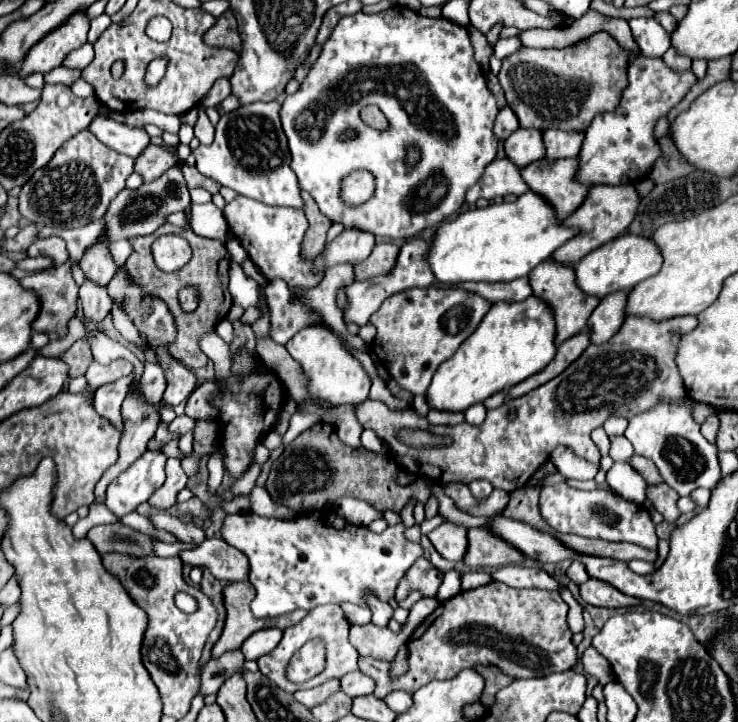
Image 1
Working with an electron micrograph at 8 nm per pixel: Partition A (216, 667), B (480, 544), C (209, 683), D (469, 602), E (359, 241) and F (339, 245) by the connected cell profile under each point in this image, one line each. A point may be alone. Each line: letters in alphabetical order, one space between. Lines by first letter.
A C
B
D
E F

